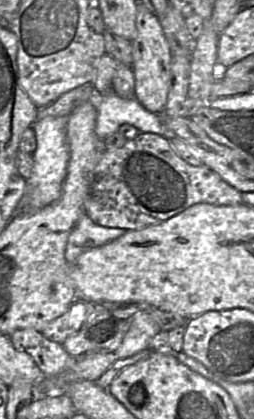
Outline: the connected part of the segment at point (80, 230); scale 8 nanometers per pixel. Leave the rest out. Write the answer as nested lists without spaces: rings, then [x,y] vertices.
[[[84,213],[68,238],[65,252],[67,263],[71,264],[82,253],[92,248],[103,246],[126,232],[127,230],[122,228],[98,225]]]

